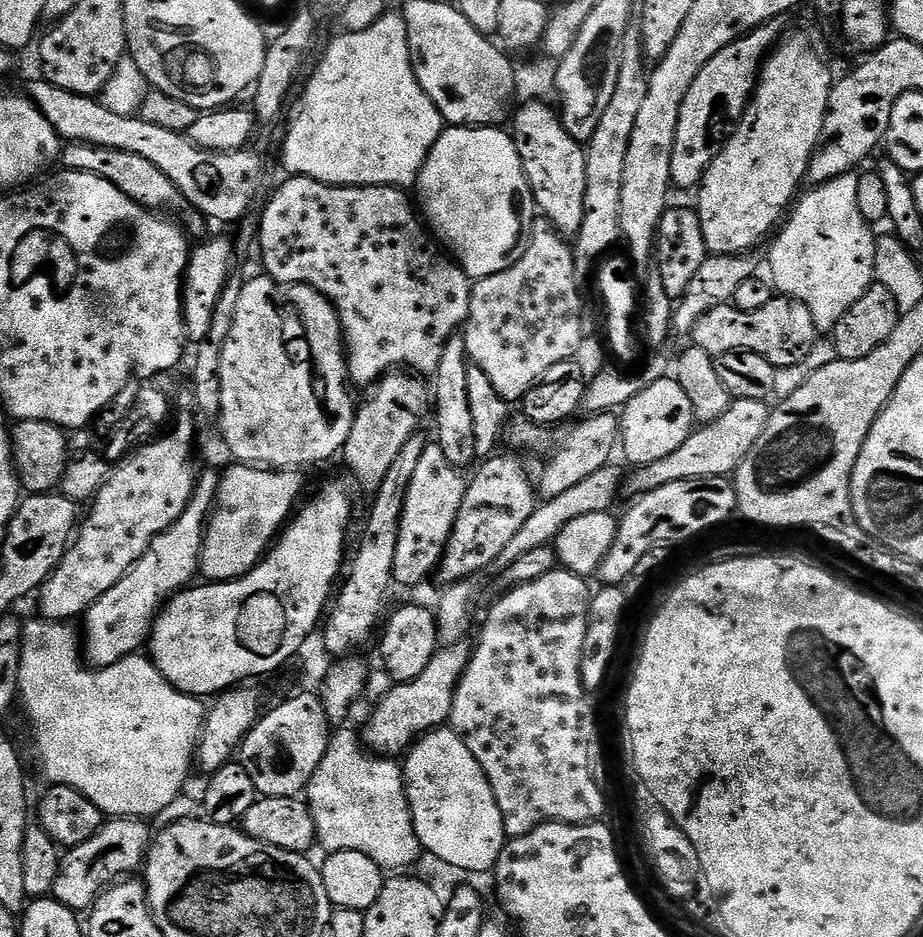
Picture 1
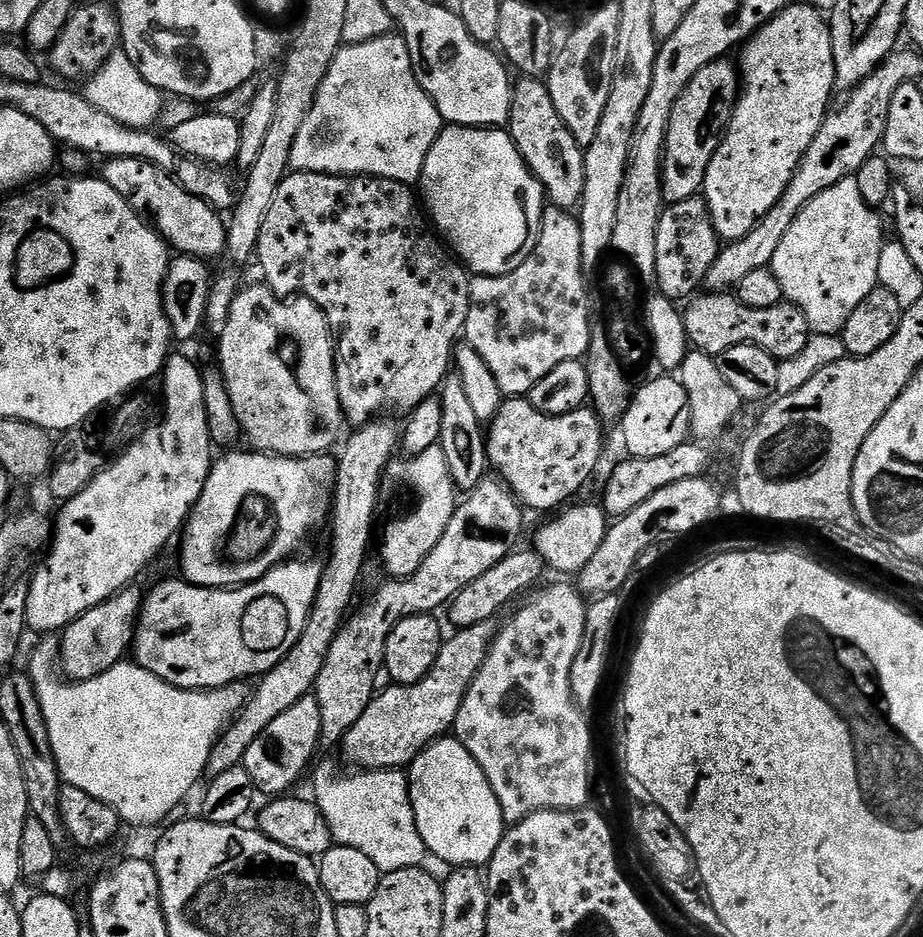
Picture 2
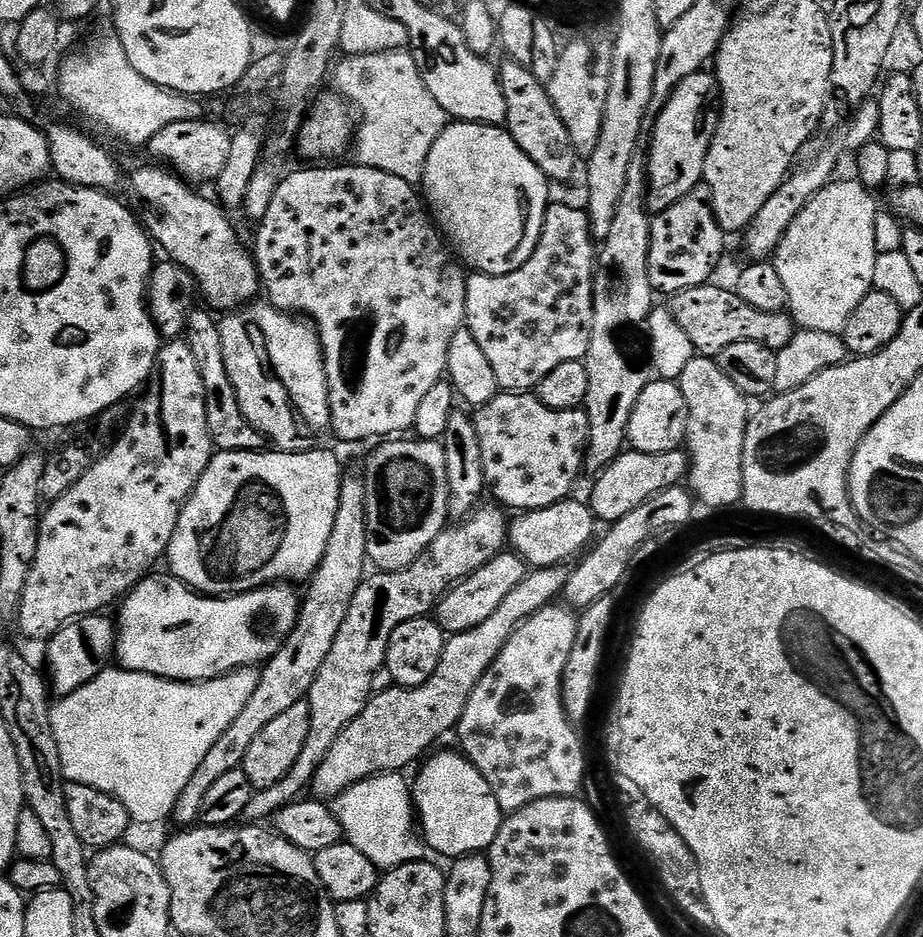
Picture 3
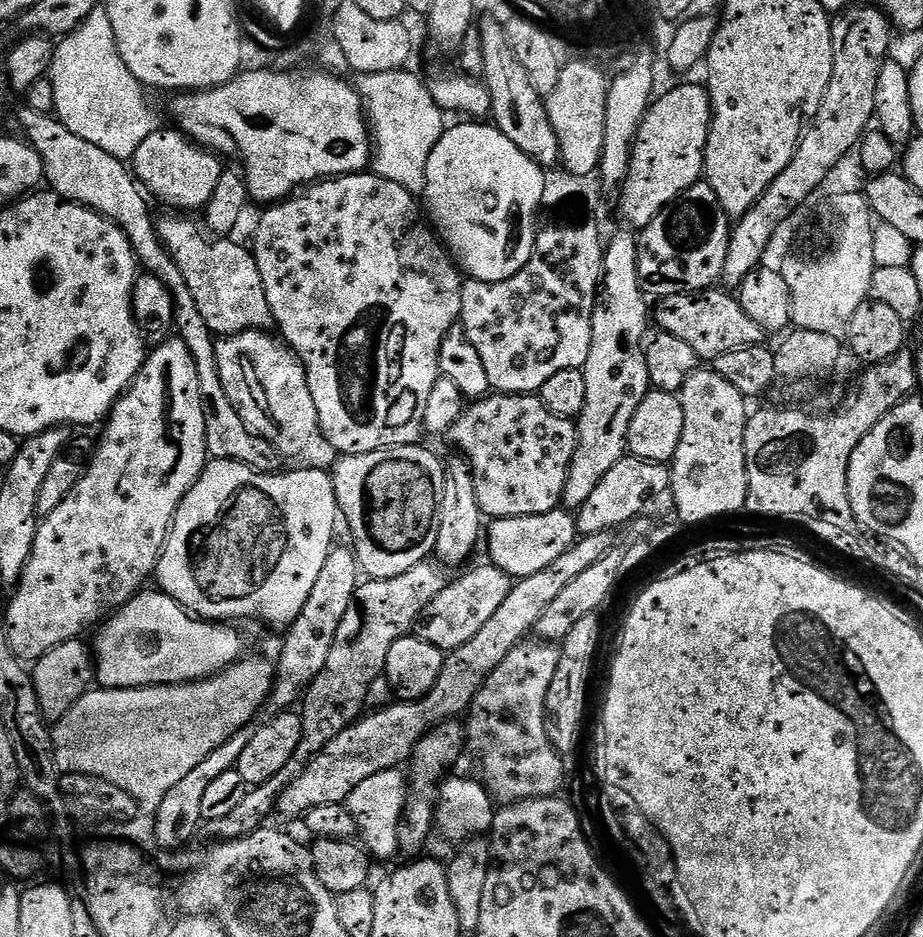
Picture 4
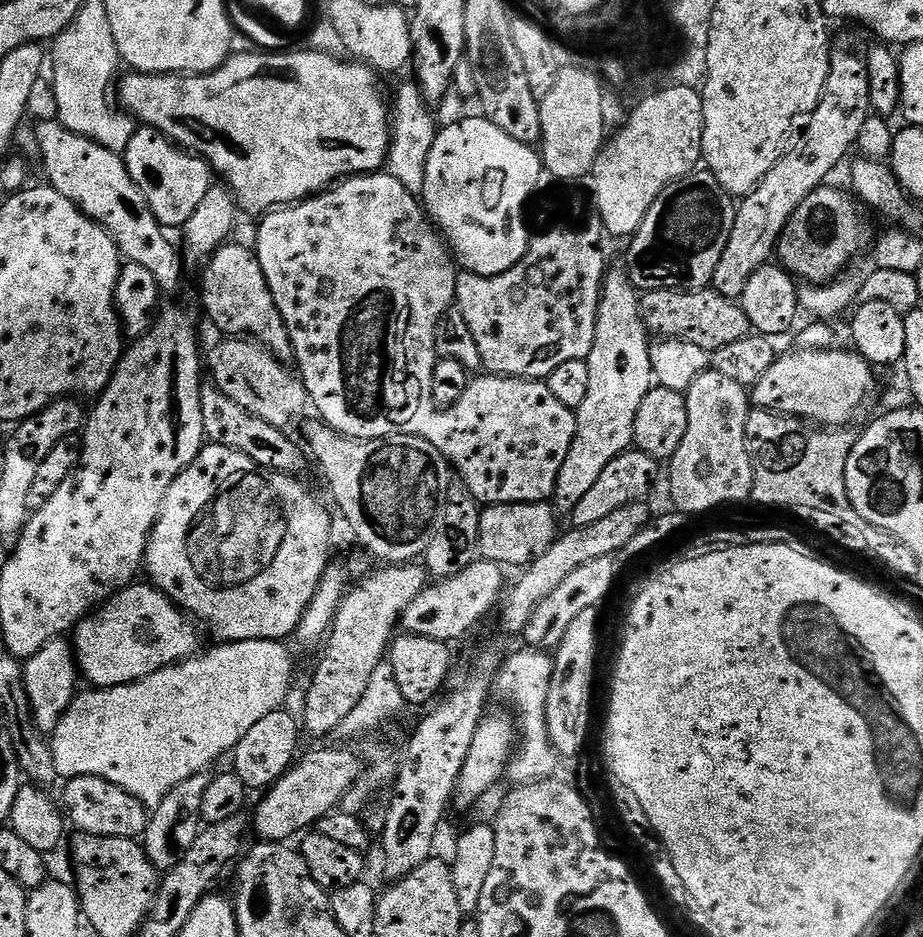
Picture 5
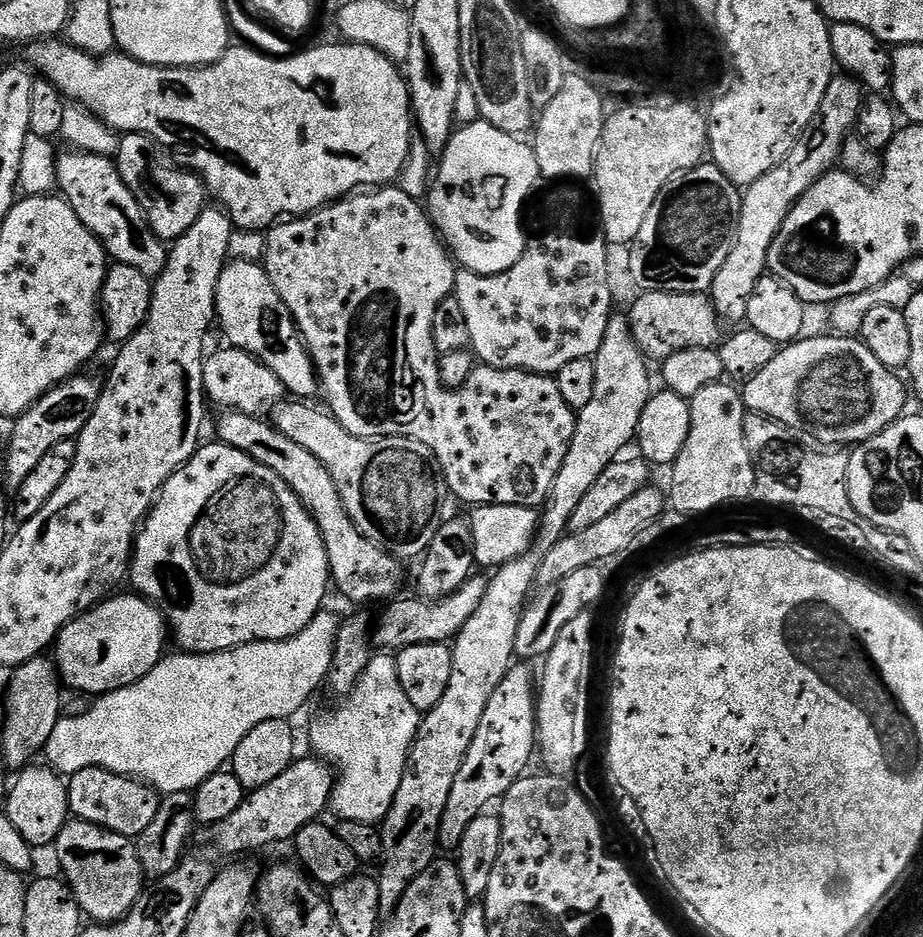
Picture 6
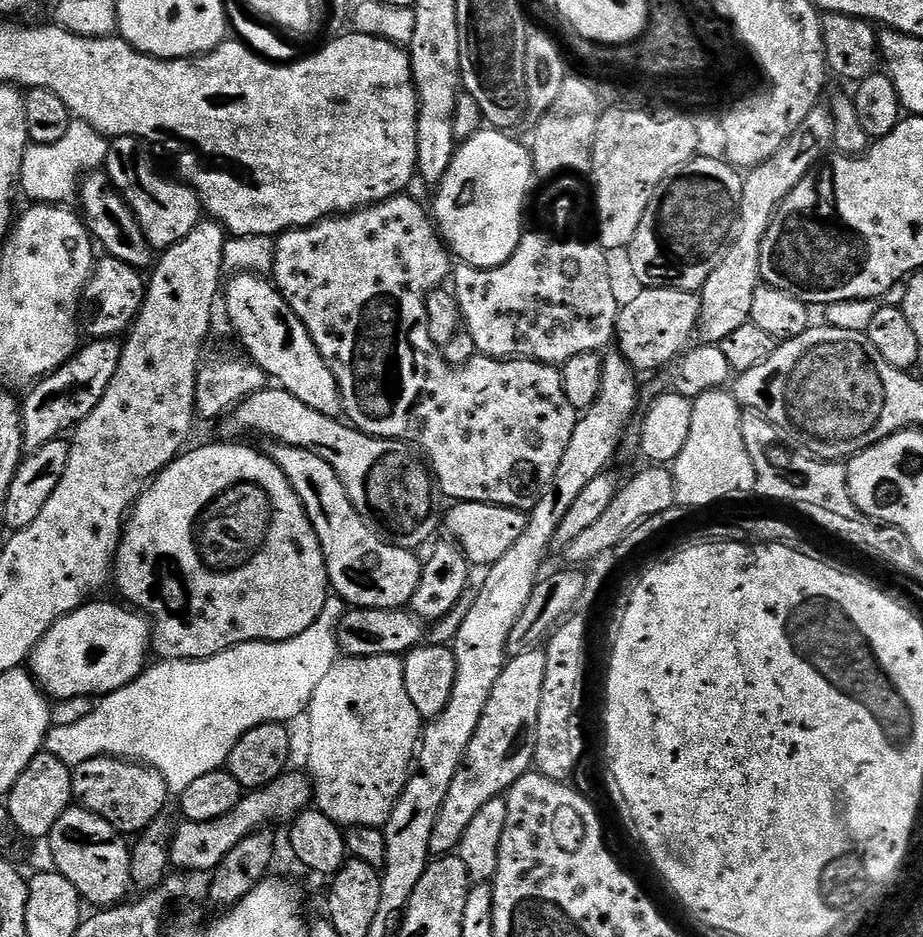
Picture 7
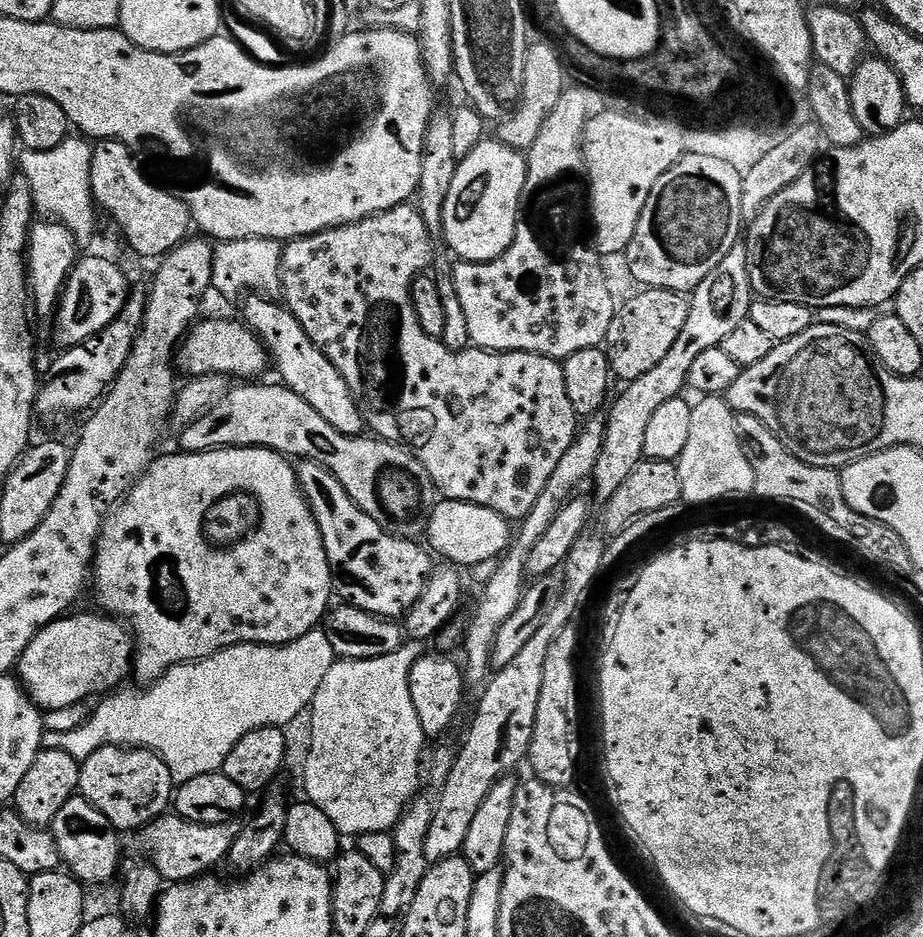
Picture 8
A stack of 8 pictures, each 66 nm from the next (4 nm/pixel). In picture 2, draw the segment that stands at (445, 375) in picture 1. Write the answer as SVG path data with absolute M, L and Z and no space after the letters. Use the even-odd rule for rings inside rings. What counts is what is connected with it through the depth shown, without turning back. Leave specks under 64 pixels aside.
M452 374L445 379L439 389L438 399L442 406L440 449L442 454L446 454L446 466L450 466L450 478L454 478L457 489L461 493L467 494L474 491L486 479L486 473L490 468L486 428L482 421L474 415L466 390L462 390L459 376Z

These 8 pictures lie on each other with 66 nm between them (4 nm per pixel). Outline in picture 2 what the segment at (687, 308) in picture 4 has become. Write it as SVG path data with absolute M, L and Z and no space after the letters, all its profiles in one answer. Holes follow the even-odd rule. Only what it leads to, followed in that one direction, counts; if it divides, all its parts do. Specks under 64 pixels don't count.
M732 294L703 295L689 299L686 304L688 309L685 307L682 312L688 343L695 351L715 357L722 354L722 350L730 350L730 346L753 344L781 362L794 358L806 348L810 331L806 316L795 305L781 302L766 310L754 310Z

